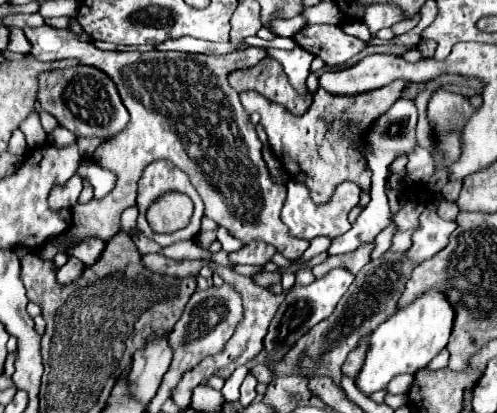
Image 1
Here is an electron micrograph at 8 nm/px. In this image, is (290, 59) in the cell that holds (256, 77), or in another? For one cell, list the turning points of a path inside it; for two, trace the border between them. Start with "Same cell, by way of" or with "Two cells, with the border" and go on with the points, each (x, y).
Two cells, with the border (268, 57), (280, 61), (284, 72), (288, 75), (289, 81), (291, 81), (294, 88), (299, 89), (301, 93), (308, 92)

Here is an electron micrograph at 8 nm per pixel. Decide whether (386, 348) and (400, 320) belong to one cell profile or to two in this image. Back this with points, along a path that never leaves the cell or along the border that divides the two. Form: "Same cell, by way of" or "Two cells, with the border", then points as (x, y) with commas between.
Same cell, by way of (393, 334)

